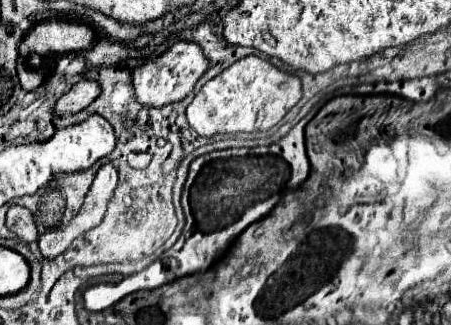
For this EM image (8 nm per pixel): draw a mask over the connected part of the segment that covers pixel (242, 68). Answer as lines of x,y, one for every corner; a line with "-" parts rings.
245,56
203,84
187,106
189,126
199,136
237,134
237,132
265,132
279,124
283,116
301,100
301,78
275,68
259,56

